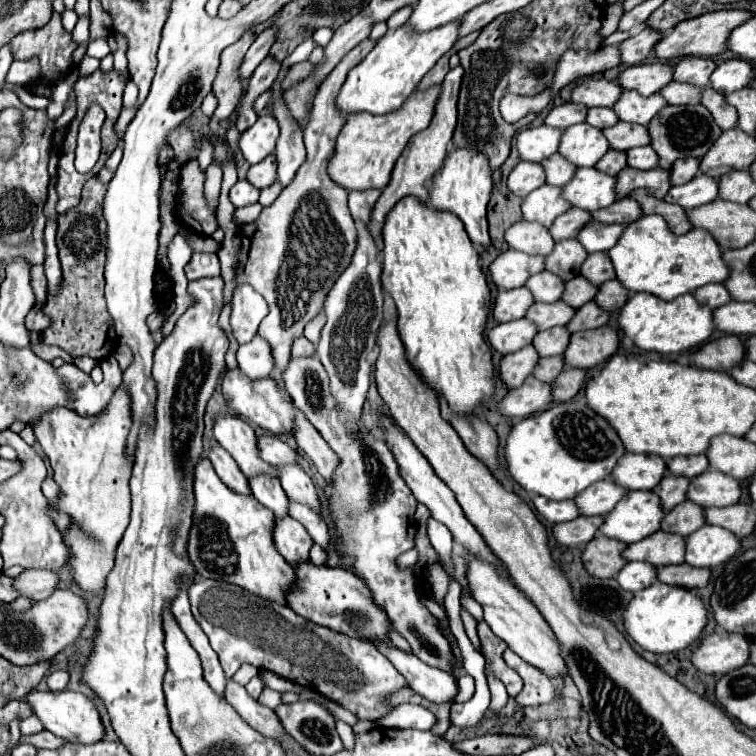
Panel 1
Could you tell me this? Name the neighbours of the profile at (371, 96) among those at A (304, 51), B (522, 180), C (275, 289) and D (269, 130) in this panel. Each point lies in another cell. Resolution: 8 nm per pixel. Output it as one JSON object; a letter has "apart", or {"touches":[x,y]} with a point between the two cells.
{"A":"apart","B":"apart","C":{"touches":[345,80]},"D":"apart"}

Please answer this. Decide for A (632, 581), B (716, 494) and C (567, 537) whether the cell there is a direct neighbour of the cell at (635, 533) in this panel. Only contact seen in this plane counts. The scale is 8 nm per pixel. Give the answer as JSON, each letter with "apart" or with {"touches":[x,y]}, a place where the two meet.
{"A":"apart","B":"apart","C":{"touches":[600,525]}}

